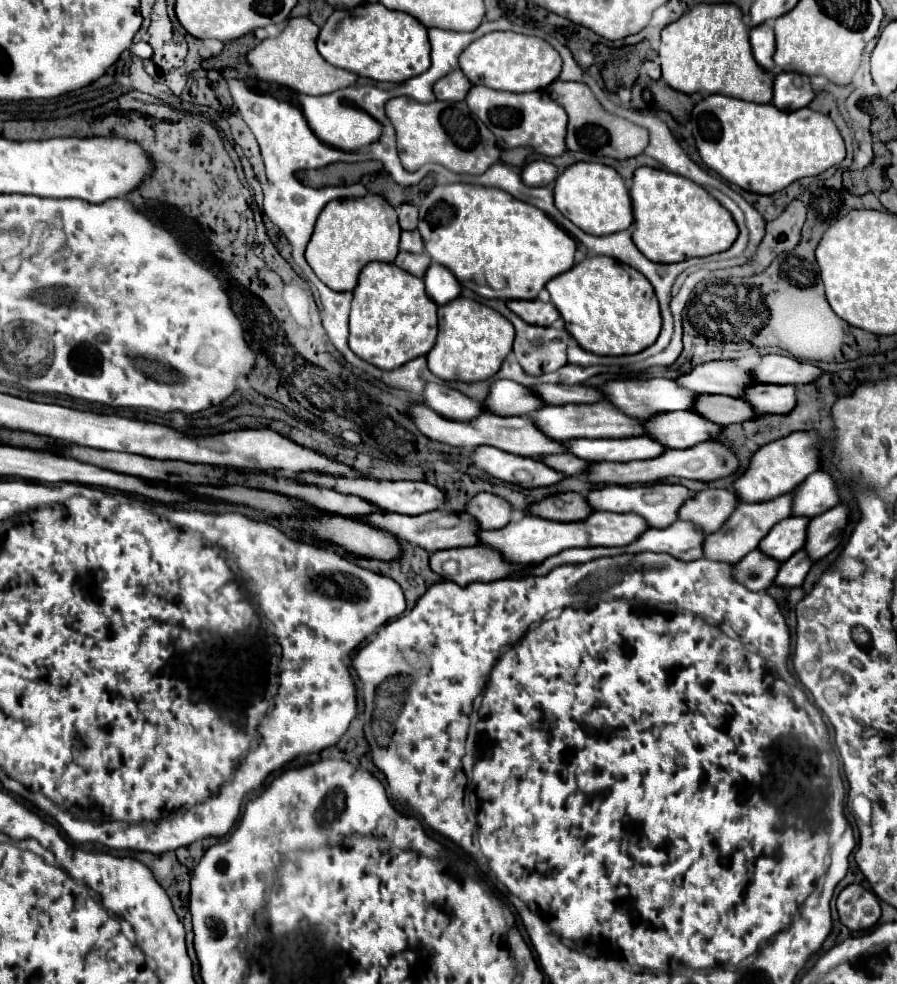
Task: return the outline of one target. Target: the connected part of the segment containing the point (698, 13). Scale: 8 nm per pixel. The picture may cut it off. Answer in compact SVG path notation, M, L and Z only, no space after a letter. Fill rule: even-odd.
M696 4L680 20L662 30L658 48L662 78L668 86L684 94L728 94L746 102L772 102L774 76L762 70L748 42L748 28L742 22L742 12L734 4Z

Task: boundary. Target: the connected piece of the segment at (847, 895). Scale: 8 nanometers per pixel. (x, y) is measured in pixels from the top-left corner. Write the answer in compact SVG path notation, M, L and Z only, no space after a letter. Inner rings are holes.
M860 884L846 886L836 900L840 922L854 932L870 930L880 918L878 898Z

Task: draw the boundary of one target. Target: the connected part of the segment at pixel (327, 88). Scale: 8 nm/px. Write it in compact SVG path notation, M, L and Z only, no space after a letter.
M290 18L280 36L266 38L254 50L248 52L248 62L254 66L258 78L288 86L302 94L330 94L340 88L352 86L358 80L358 76L354 72L328 64L316 50L318 32L320 28L308 18Z

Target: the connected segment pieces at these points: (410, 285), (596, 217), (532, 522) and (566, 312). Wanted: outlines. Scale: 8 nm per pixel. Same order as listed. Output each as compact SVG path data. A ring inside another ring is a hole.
M372 262L360 272L352 298L348 338L356 356L376 368L394 370L418 356L426 356L436 342L436 332L436 304L428 298L420 278L386 262Z
M596 162L570 164L556 178L554 200L556 200L556 208L564 212L564 216L570 222L574 222L578 228L594 236L620 232L632 224L632 202L624 186L624 180L614 168L604 164L596 164Z
M592 512L586 520L580 522L554 522L538 516L524 516L520 522L510 522L498 530L480 532L482 544L498 548L508 562L518 564L540 564L546 558L560 554L568 548L586 548L586 546L604 546L604 548L622 548L638 540L640 534L648 530L648 522L638 514L616 514L616 512Z
M592 256L584 258L580 264L570 268L568 272L552 278L546 284L550 292L552 304L560 312L566 322L566 330L570 336L588 352L600 356L624 356L636 354L648 346L652 346L662 328L662 316L658 308L658 298L654 294L652 284L632 266L626 266L610 256Z

